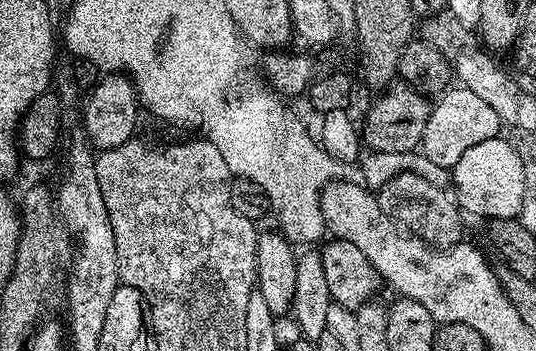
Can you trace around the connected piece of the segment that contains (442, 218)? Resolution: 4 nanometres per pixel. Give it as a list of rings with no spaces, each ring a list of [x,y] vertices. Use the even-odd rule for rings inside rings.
[[[403,172],[391,178],[385,186],[375,192],[375,195],[383,214],[390,216],[397,224],[404,226],[426,244],[438,250],[448,250],[454,244],[462,243],[463,213],[456,199],[448,191],[432,185],[417,174]]]

